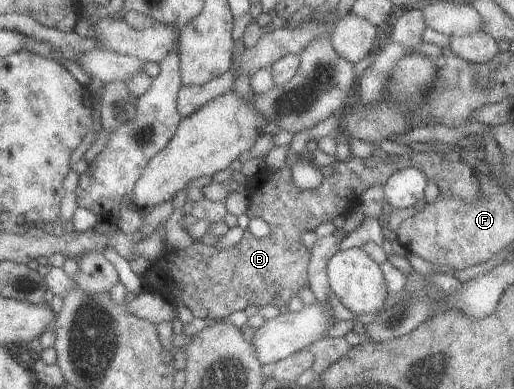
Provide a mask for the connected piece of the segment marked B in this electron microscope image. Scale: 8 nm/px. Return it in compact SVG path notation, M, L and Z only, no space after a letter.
M286 147L286 161L283 167L269 175L265 173L265 181L261 187L255 187L255 191L249 195L248 201L261 201L261 205L279 205L279 213L273 217L271 231L264 237L253 238L246 230L240 241L228 249L221 249L216 244L203 245L200 240L190 240L183 247L172 248L151 262L151 271L140 277L143 289L156 292L167 302L182 304L193 318L201 318L205 321L226 319L231 313L243 310L255 305L258 309L265 305L278 306L279 308L296 297L299 289L308 287L306 268L310 251L301 244L300 236L313 230L322 223L330 222L336 215L343 215L346 211L356 208L359 195L372 186L383 186L385 181L396 171L412 166L418 168L426 180L431 180L437 185L439 193L443 196L460 198L462 201L472 203L478 195L478 182L474 176L473 166L463 159L449 162L441 159L441 154L432 152L405 153L392 159L391 162L381 162L378 158L353 158L337 162L329 166L318 167L322 181L318 187L310 188L306 184L298 186L290 179L289 167L296 162L297 156L293 150Z

